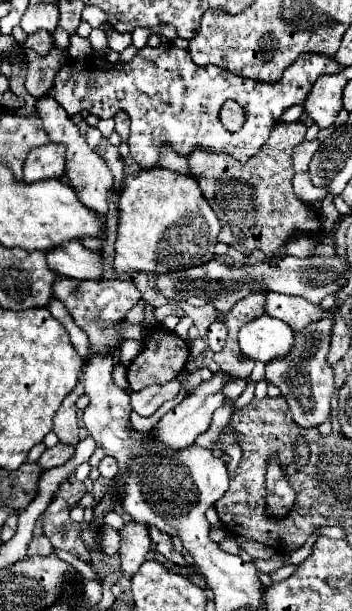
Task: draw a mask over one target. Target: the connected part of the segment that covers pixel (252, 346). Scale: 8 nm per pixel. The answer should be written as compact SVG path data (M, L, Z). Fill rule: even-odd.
M260 315L254 321L248 321L238 331L240 351L254 359L268 363L276 357L284 357L292 347L294 331L270 315Z

